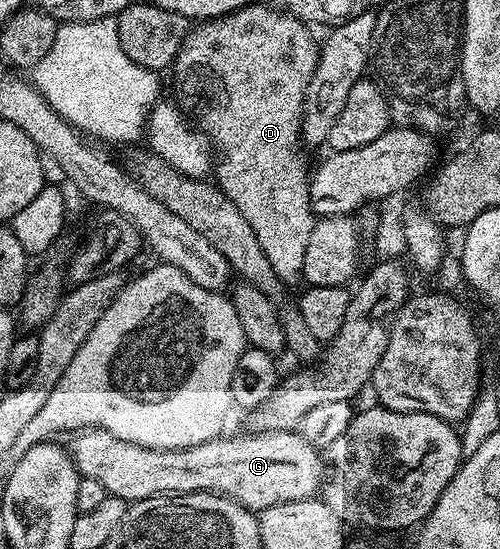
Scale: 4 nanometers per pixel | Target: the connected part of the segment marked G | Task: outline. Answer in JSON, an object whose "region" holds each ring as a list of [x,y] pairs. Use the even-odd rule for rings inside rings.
{"region":[[[84,427],[69,436],[68,450],[70,460],[81,478],[104,485],[107,495],[120,497],[128,505],[141,499],[150,499],[154,495],[187,495],[211,491],[214,495],[235,499],[240,506],[257,513],[284,501],[304,501],[319,494],[324,474],[322,456],[319,448],[304,441],[304,437],[300,437],[297,430],[255,431],[245,434],[234,435],[231,439],[209,439],[200,445],[184,449],[148,449],[144,445],[120,441],[120,437],[112,437],[108,429]]]}

